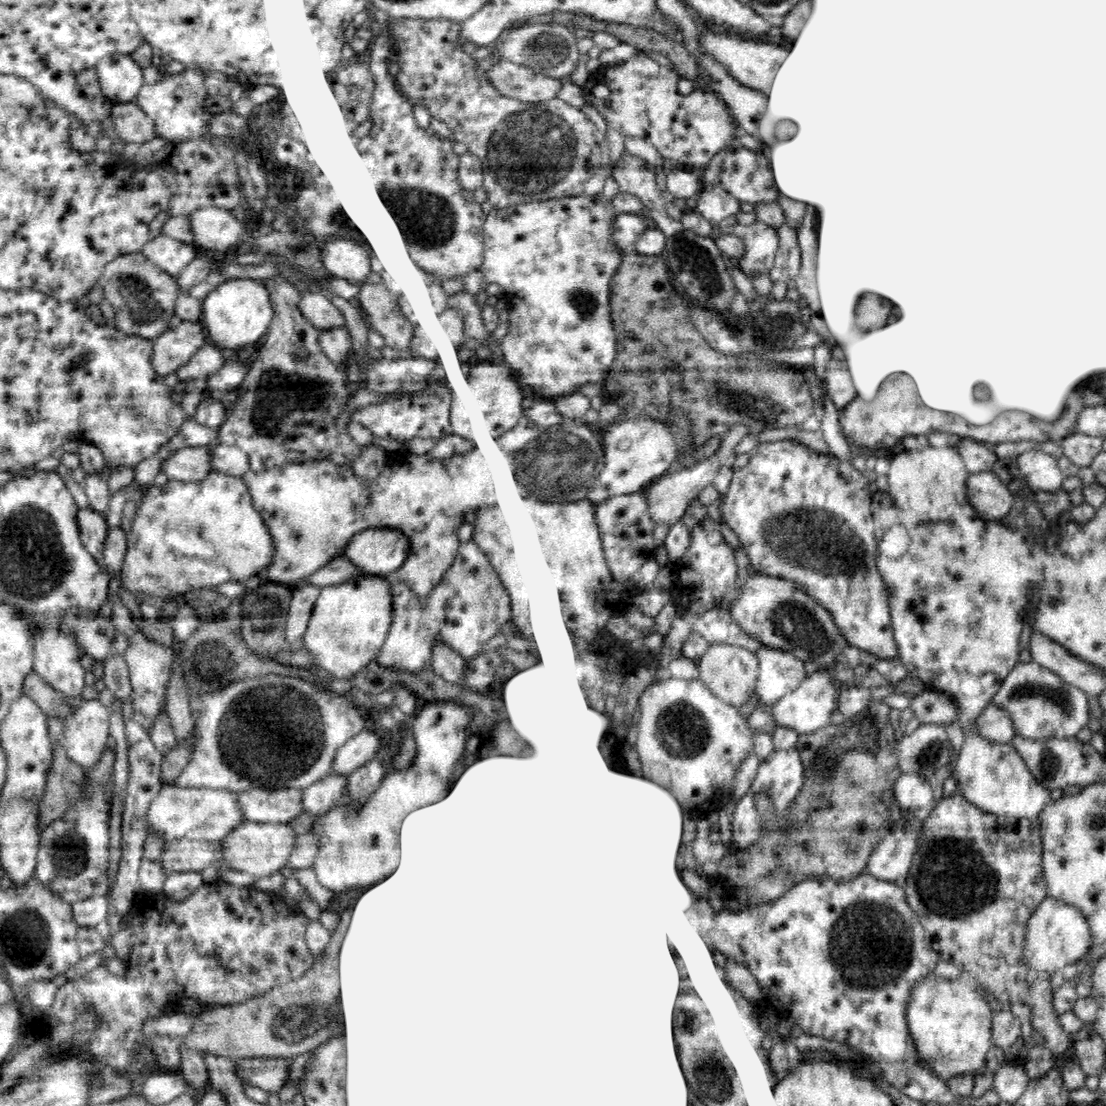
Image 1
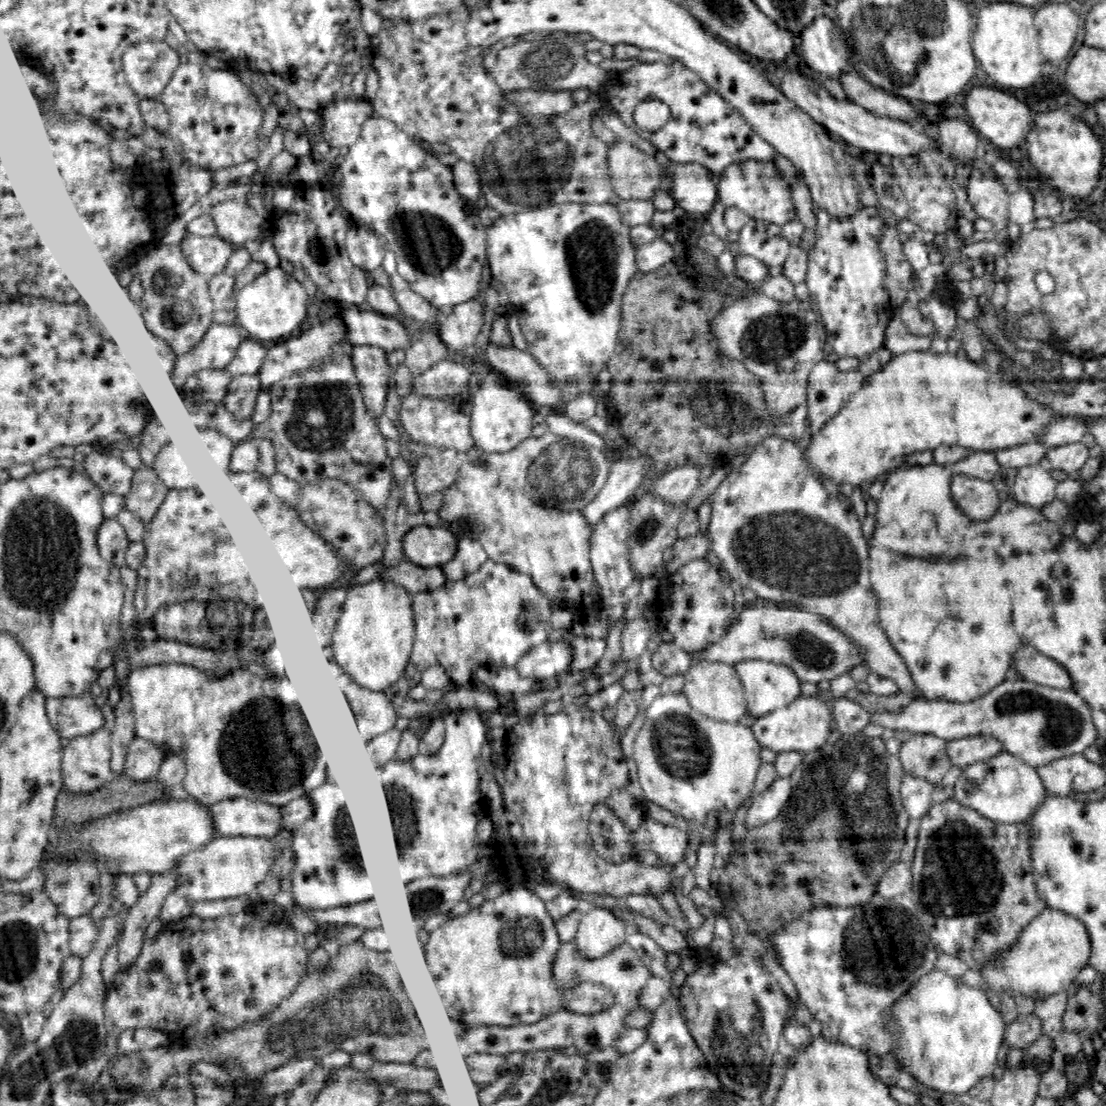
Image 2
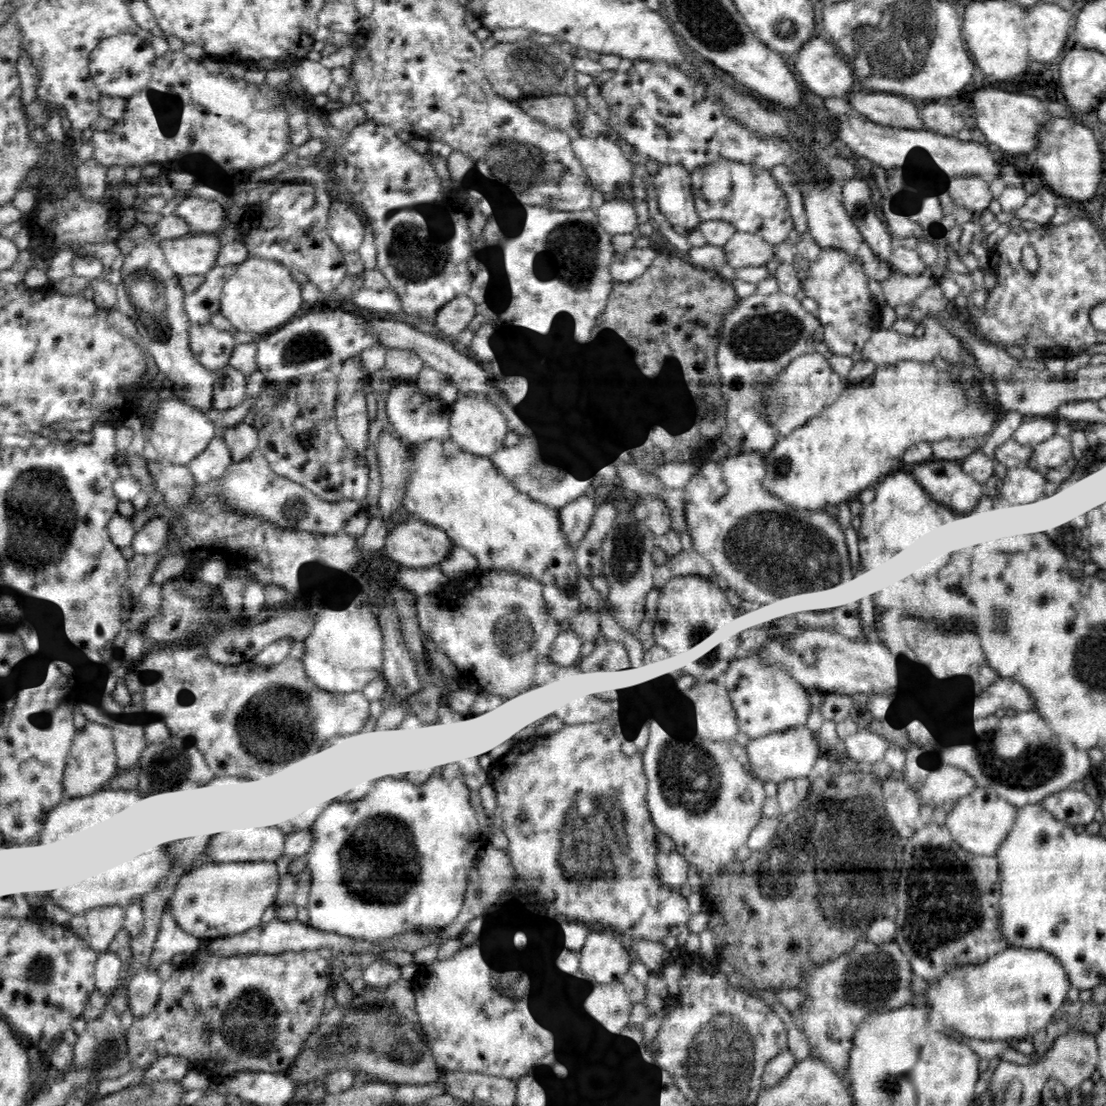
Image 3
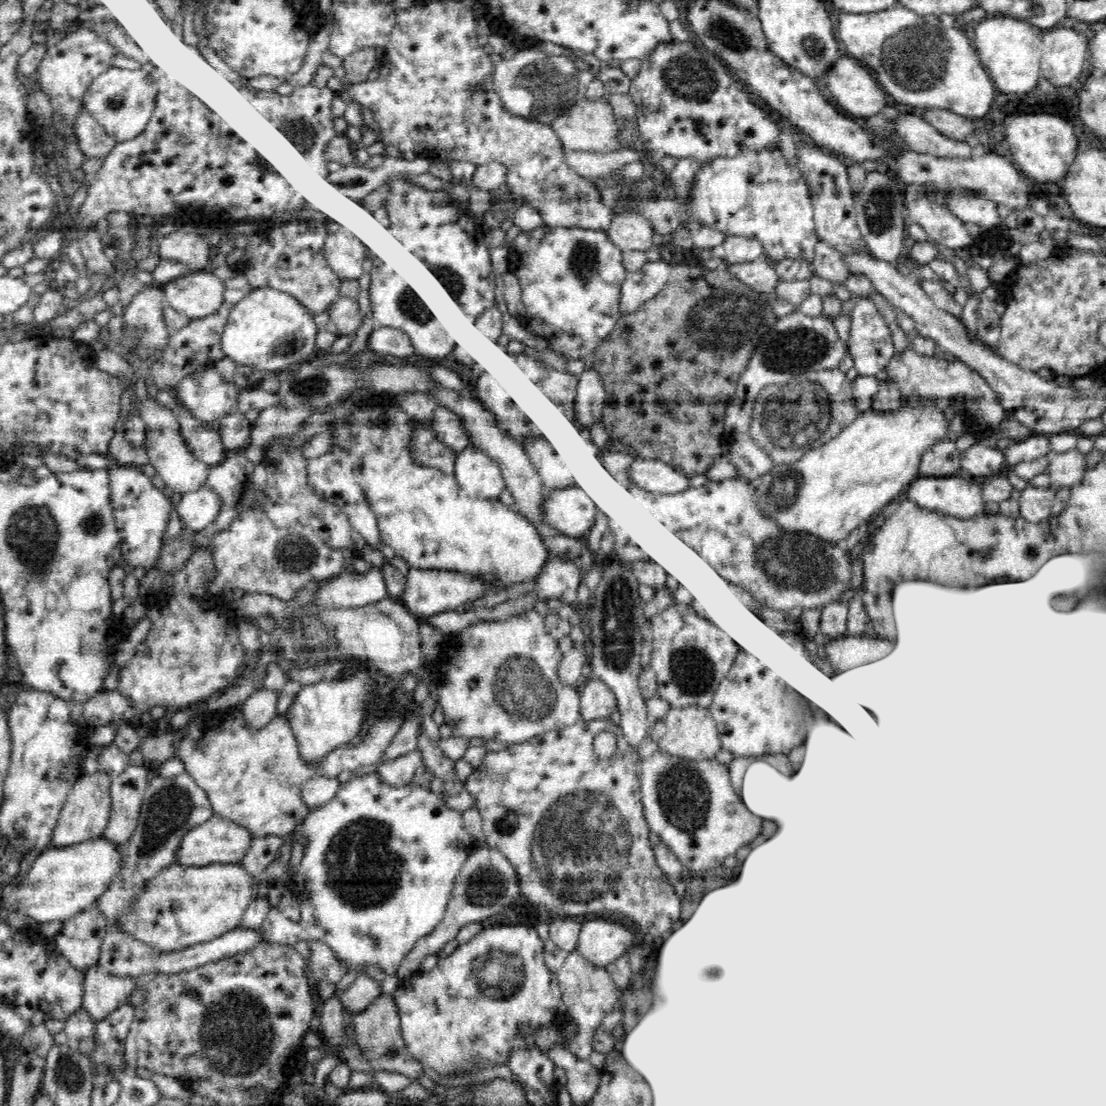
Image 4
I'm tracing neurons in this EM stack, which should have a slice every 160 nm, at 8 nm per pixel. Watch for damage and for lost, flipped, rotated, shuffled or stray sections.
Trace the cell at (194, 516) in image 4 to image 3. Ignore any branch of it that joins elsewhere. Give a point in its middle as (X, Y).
(213, 462)

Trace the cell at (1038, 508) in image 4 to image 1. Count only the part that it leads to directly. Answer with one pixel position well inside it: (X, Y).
(1041, 471)

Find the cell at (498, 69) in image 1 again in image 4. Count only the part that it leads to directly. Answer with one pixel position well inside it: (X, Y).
(589, 127)

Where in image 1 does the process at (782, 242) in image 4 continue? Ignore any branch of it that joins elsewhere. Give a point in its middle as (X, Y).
(746, 174)

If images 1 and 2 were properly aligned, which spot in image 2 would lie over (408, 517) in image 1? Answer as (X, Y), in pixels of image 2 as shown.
(432, 506)

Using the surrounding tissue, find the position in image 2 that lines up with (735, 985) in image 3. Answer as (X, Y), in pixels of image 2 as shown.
(747, 954)

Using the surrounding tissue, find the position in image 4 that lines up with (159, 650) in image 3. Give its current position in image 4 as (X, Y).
(157, 683)

